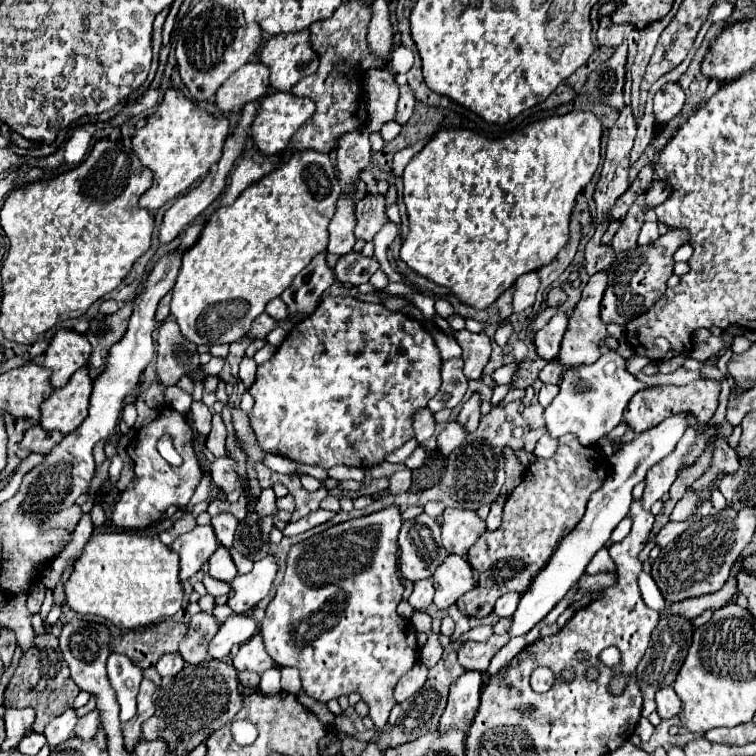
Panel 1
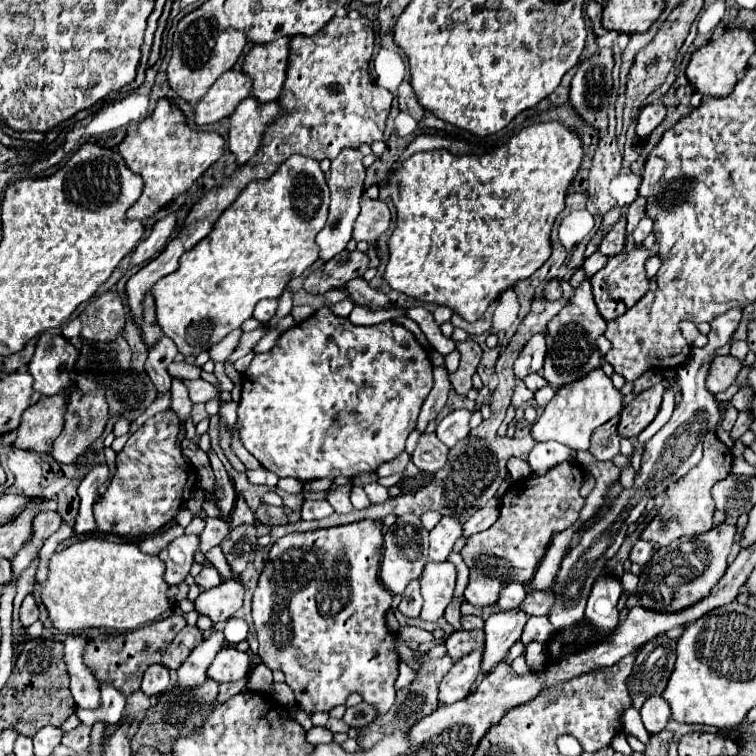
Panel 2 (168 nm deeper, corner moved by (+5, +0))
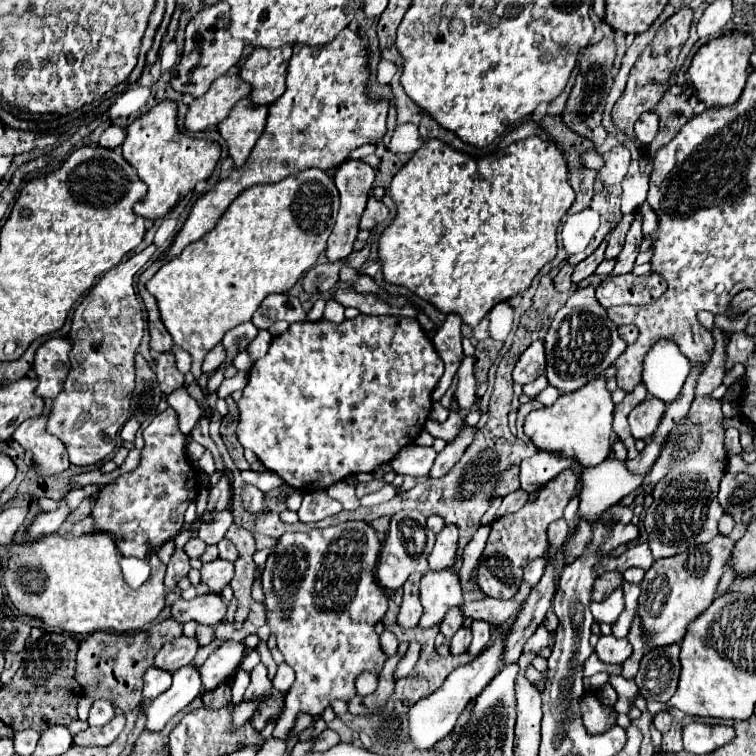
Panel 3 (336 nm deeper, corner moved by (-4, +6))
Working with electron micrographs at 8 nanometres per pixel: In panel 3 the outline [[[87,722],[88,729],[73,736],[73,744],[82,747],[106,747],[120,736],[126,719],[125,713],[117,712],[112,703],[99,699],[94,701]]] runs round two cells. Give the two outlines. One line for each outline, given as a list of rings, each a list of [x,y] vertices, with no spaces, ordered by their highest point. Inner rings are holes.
[[[105,699],[96,700],[89,711],[87,722],[89,726],[106,725],[115,717],[116,712],[117,710],[109,701],[105,701]]]
[[[116,712],[109,723],[102,726],[89,726],[88,729],[73,736],[73,744],[82,747],[106,747],[114,743],[124,730],[125,713]]]

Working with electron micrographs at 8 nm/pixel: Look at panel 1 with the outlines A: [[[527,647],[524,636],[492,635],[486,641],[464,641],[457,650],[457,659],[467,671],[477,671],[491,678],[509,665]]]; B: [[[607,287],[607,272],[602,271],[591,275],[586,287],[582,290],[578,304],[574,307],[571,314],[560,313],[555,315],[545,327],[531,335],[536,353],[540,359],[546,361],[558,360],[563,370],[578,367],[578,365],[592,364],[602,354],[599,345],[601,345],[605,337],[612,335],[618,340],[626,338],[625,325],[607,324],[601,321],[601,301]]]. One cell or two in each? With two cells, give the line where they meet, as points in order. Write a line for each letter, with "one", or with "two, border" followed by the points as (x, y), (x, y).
A: two, border (510, 638), (491, 657), (484, 674)
B: two, border (568, 315), (562, 337), (557, 359)

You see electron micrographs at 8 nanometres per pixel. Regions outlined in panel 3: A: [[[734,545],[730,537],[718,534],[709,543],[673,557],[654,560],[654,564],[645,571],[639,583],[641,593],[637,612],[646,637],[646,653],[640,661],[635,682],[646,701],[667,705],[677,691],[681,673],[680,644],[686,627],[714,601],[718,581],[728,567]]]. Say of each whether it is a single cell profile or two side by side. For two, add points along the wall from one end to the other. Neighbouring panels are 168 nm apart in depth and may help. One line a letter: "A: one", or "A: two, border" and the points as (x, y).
A: two, border (679, 644), (669, 644), (650, 649), (646, 652)

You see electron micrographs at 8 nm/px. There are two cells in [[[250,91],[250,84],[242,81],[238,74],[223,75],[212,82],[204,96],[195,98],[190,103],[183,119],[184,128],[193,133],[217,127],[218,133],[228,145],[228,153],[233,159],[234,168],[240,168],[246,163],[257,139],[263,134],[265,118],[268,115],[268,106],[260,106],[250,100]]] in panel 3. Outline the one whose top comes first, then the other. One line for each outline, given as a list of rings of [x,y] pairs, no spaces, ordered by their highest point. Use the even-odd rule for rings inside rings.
[[[229,73],[212,82],[204,96],[195,98],[183,119],[187,131],[197,133],[217,127],[238,101],[250,96],[250,84]]]
[[[250,96],[238,101],[230,113],[217,126],[218,133],[228,145],[234,168],[240,168],[262,136],[268,106],[260,106]]]

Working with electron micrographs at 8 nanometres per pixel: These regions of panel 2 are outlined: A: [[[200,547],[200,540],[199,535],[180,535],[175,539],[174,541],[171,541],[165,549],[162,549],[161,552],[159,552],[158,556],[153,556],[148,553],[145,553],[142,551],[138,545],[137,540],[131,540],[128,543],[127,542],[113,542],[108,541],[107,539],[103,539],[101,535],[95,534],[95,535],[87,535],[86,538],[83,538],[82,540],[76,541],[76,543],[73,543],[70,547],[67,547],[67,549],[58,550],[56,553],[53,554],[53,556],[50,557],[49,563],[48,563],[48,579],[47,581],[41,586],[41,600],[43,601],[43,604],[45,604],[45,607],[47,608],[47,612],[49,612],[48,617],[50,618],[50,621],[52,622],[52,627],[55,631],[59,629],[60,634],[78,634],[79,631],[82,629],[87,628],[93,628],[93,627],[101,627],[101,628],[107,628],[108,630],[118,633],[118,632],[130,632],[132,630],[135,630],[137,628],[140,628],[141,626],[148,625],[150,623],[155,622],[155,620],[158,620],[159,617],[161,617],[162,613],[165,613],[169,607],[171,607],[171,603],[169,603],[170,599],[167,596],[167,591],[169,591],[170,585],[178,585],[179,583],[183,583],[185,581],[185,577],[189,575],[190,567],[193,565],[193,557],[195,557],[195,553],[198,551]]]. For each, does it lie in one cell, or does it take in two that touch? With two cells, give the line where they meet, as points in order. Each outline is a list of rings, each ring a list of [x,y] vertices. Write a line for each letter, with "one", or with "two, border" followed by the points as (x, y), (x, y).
A: two, border (158, 556), (165, 565), (163, 578), (169, 585)

